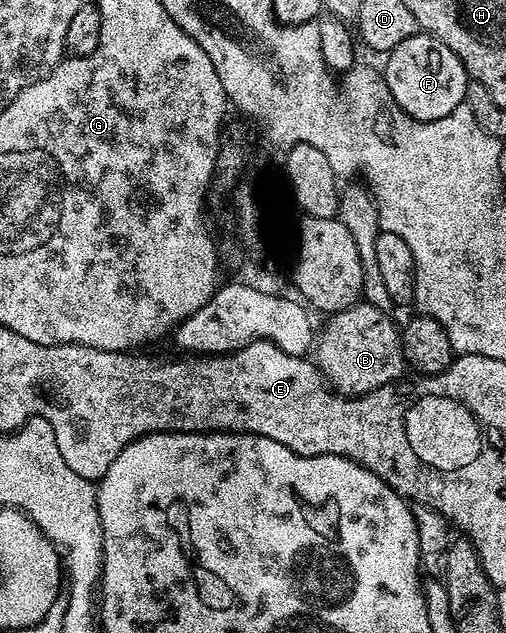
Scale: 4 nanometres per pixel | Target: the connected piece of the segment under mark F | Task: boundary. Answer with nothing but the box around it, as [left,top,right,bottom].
[384,32,468,122]

